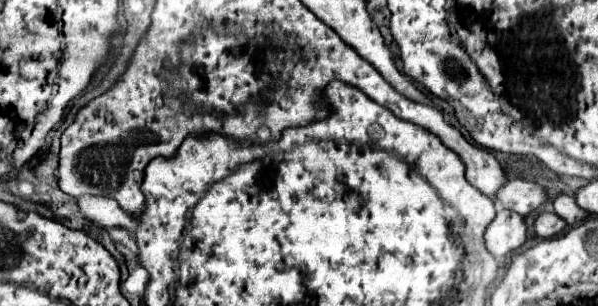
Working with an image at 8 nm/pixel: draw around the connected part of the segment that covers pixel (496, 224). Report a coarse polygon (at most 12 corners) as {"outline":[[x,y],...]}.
{"outline":[[499,210],[485,232],[495,258],[527,240],[525,216]]}

